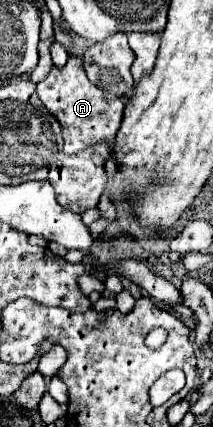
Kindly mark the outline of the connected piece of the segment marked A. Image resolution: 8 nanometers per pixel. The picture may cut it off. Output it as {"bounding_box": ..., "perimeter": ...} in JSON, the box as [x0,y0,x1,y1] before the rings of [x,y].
{"bounding_box":[36,58,124,154],"perimeter":[[[68,58],[64,68],[52,68],[52,72],[36,84],[36,93],[42,104],[52,112],[62,127],[64,150],[68,154],[76,154],[78,150],[88,148],[88,144],[96,144],[96,140],[108,140],[114,146],[116,132],[120,128],[124,102],[118,96],[104,98],[100,88],[96,88],[86,76],[82,68],[82,58]]]}

